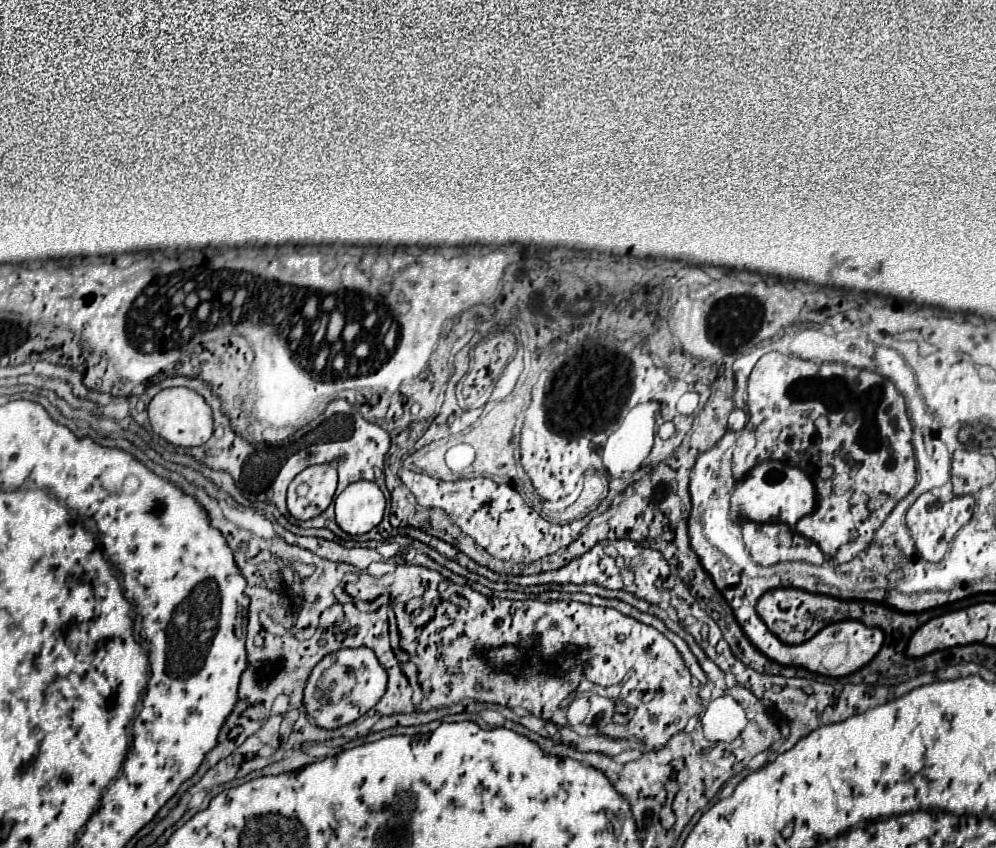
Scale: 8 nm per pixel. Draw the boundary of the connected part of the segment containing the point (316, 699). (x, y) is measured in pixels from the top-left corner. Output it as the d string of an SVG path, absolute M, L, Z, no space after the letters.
M360 646L332 652L314 666L306 682L306 690L310 690L306 692L306 710L326 730L350 724L378 704L386 692L386 682L388 674L370 648Z

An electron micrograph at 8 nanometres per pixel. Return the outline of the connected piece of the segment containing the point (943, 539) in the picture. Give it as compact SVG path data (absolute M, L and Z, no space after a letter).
M930 492L922 494L908 510L906 514L906 526L912 534L912 540L916 544L916 550L920 556L928 562L940 562L942 556L948 550L948 544L952 542L954 534L972 518L972 506L974 498L972 496L956 496L950 502L938 502Z

